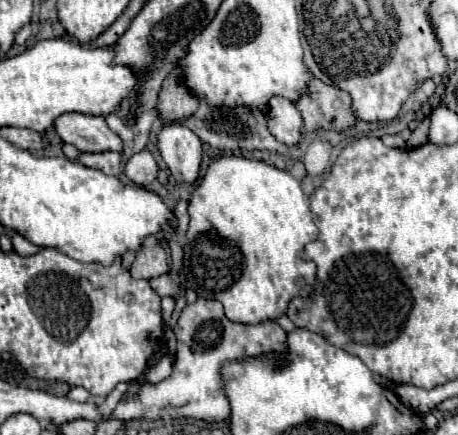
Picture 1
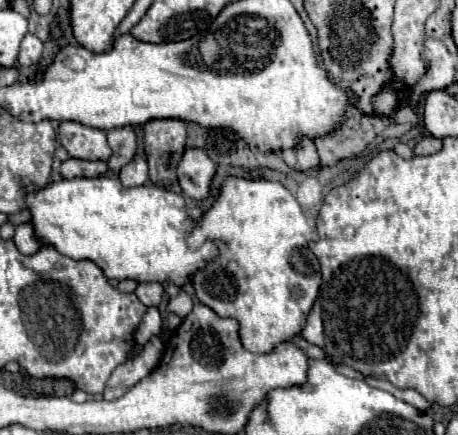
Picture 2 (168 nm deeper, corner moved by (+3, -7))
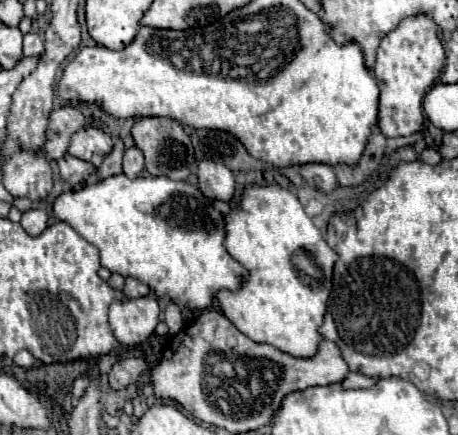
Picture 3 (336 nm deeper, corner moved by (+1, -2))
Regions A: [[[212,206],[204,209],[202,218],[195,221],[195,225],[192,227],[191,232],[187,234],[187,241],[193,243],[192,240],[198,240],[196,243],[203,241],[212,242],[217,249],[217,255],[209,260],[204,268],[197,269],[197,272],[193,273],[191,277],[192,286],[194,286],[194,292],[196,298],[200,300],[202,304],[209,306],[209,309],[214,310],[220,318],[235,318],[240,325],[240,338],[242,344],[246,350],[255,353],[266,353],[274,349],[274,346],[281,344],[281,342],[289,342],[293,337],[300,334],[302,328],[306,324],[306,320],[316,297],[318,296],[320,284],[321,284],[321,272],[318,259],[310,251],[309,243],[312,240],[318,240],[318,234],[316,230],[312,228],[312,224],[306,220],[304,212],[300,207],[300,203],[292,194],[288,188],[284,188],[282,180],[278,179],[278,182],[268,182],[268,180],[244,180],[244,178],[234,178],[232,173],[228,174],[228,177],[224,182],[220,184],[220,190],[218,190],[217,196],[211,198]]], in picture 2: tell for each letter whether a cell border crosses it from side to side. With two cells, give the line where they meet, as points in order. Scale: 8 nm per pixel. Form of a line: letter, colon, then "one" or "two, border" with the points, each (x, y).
A: one

